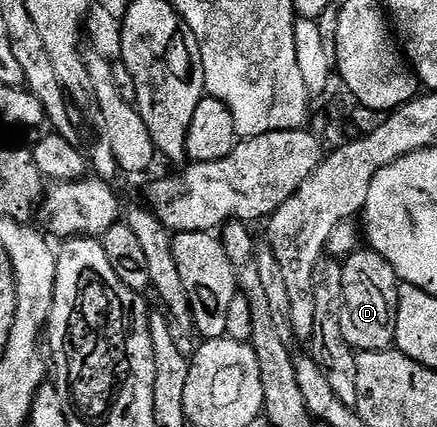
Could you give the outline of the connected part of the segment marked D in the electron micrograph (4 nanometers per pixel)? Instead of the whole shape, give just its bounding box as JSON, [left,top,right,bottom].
[341,250,399,353]

